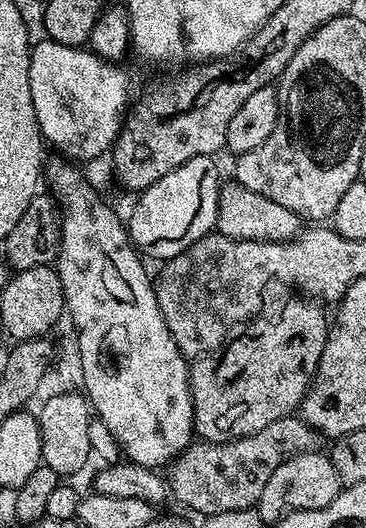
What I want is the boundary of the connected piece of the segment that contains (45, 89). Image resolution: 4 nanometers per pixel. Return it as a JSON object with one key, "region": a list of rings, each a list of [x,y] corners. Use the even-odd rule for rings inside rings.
{"region":[[[47,38],[31,47],[28,66],[28,86],[32,86],[32,106],[36,106],[36,118],[42,131],[42,139],[55,148],[67,161],[94,160],[111,151],[114,139],[122,128],[123,113],[131,103],[130,80],[126,72],[117,63],[102,60],[85,47],[69,48],[60,46]]]}

